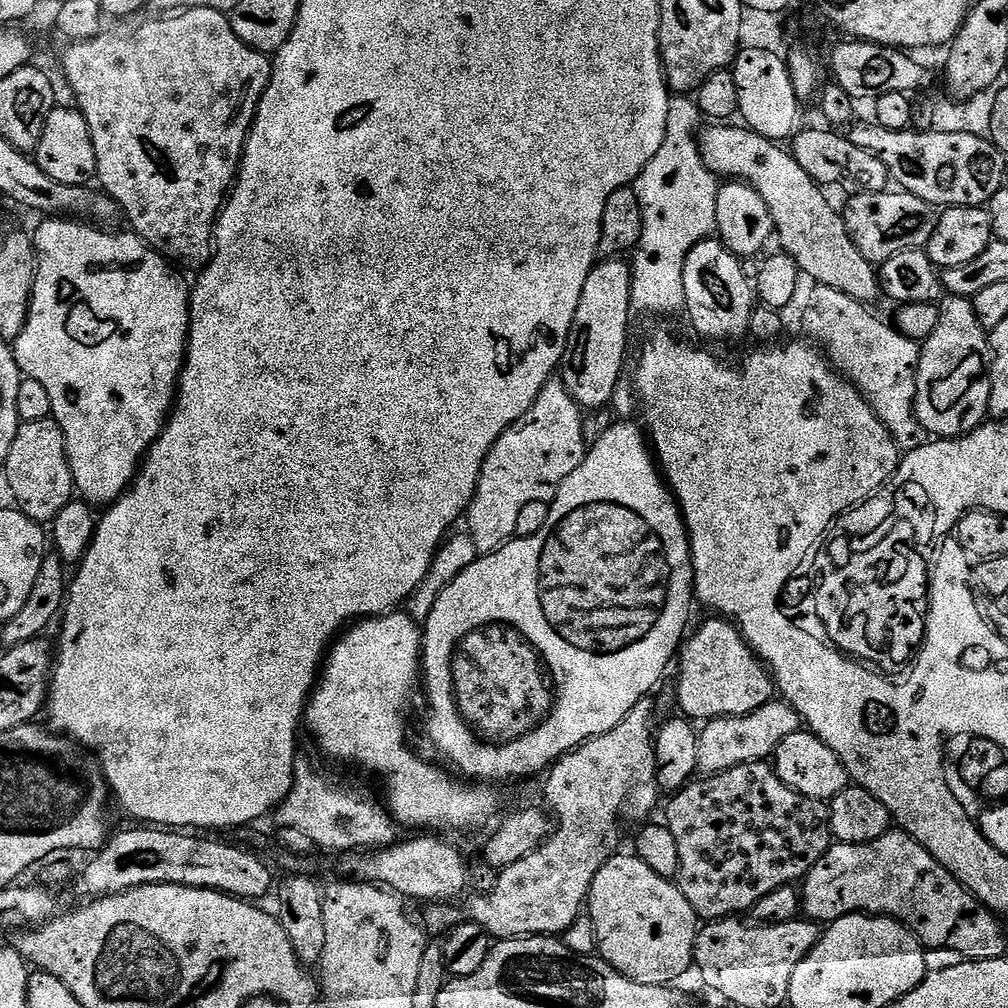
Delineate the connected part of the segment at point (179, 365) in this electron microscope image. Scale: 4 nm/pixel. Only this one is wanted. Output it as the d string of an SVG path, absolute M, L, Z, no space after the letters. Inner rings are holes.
M44 218L41 219L41 224L37 226L36 232L34 231L34 243L36 245L36 281L34 282L34 290L32 291L32 301L30 302L30 310L28 311L28 321L26 326L22 330L22 334L18 338L18 363L20 365L21 373L26 374L27 379L33 380L34 382L42 382L42 386L46 386L46 394L50 394L50 402L52 403L52 414L51 419L56 421L56 424L62 430L64 435L64 445L68 451L68 465L72 471L72 482L75 491L79 493L81 497L89 505L97 506L96 504L104 504L103 506L111 506L128 491L131 483L136 478L137 472L142 467L142 461L148 454L149 448L152 447L152 443L160 437L161 432L164 430L164 425L167 424L169 415L174 407L174 401L178 391L178 381L180 379L181 372L184 371L186 363L186 353L188 351L188 310L190 307L190 288L186 283L183 284L180 281L180 276L175 272L177 269L173 267L171 263L165 257L161 256L160 253L156 252L141 236L136 235L131 230L125 230L125 232L112 232L116 230L105 230L103 227L97 226L92 222L85 222L79 218Z

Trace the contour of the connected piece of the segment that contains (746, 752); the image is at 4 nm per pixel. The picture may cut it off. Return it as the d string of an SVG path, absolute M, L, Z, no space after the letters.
M780 698L769 700L766 706L758 706L758 710L745 716L719 716L699 729L700 757L696 767L704 776L713 776L734 766L767 761L782 741L790 738L790 734L801 731L801 728L800 715Z

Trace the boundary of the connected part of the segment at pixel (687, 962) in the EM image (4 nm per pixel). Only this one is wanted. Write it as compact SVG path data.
M613 854L600 867L588 891L586 915L594 922L599 955L614 970L634 982L646 986L672 986L677 983L679 976L686 975L688 968L690 972L693 967L698 931L698 917L694 906L686 902L679 887L669 877L654 874L654 870L650 870L650 866L646 866L646 862L642 862L634 854Z

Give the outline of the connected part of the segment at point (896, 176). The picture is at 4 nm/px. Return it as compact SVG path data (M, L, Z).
M880 124L853 125L849 140L860 149L873 153L886 166L889 177L903 191L922 198L935 208L977 208L987 205L992 196L1005 185L1005 155L983 136L968 133L886 130Z

